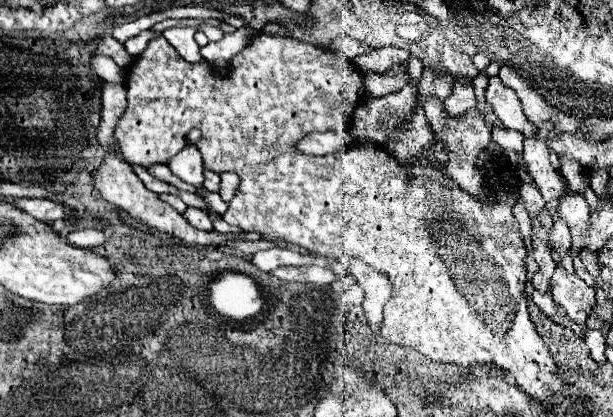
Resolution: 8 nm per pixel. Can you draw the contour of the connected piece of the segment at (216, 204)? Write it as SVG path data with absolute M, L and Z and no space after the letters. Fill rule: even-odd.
M204 192L202 196L204 196L204 200L208 202L208 206L210 206L216 214L222 216L222 214L226 212L226 206L228 206L228 204L220 200L220 194L218 194L218 192Z

